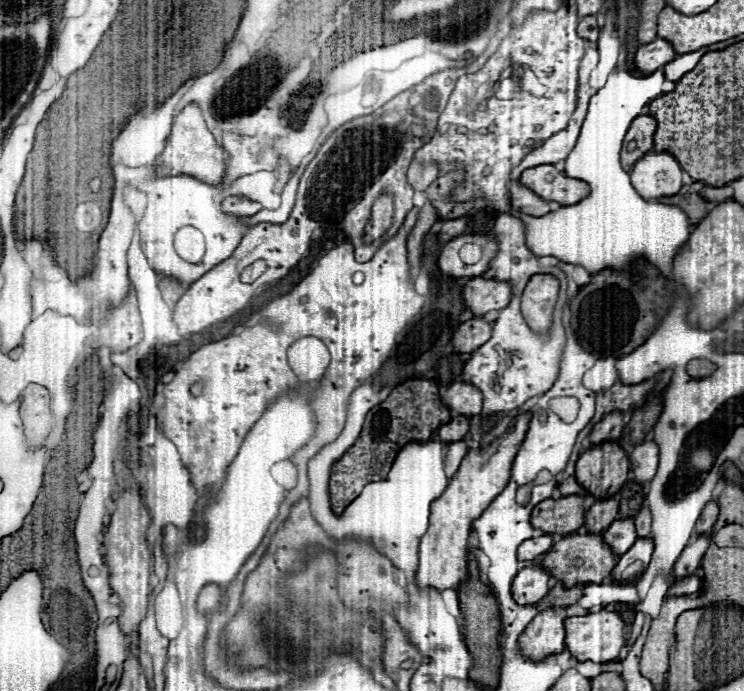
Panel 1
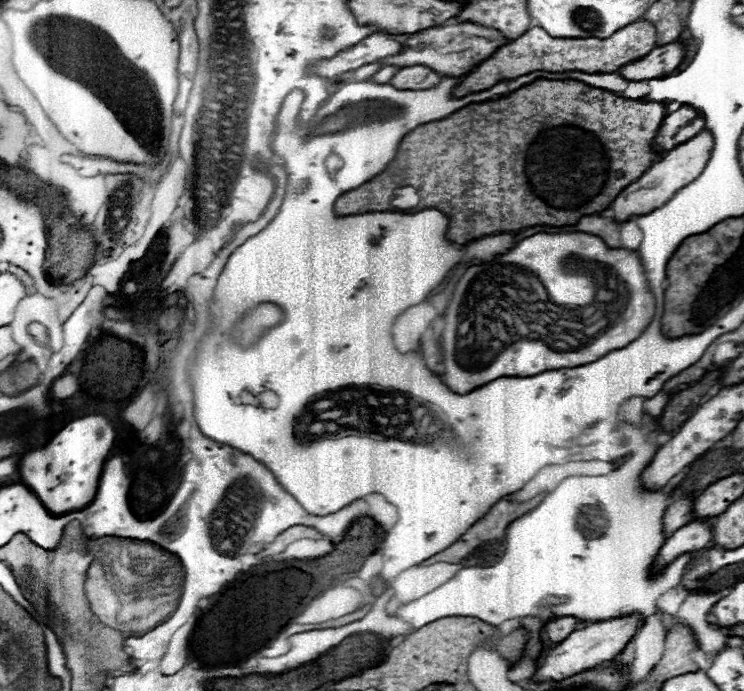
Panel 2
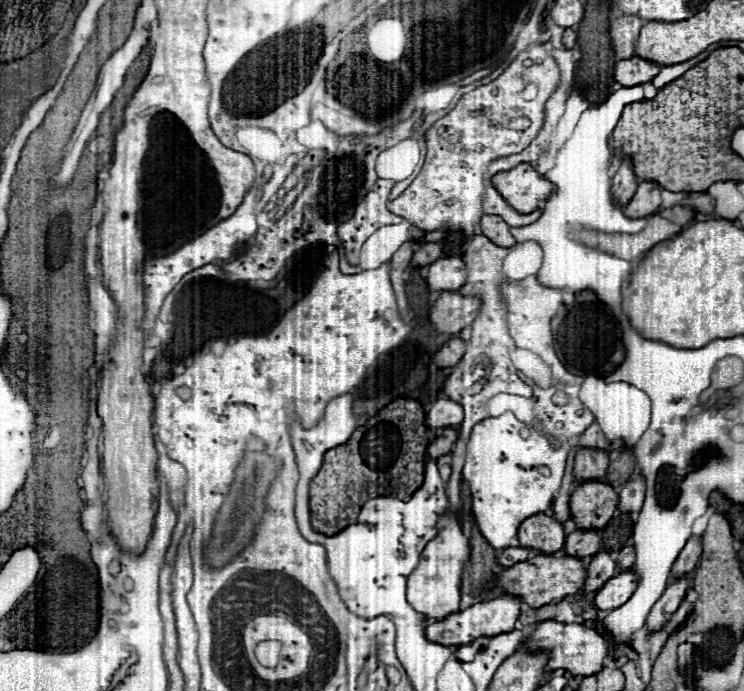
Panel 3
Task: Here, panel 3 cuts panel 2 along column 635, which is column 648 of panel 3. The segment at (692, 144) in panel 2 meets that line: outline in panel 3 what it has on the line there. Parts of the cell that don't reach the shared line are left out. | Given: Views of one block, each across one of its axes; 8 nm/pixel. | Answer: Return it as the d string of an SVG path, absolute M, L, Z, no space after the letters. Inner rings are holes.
M640 182L634 198L624 208L628 218L646 218L654 214L660 206L660 186L656 182Z

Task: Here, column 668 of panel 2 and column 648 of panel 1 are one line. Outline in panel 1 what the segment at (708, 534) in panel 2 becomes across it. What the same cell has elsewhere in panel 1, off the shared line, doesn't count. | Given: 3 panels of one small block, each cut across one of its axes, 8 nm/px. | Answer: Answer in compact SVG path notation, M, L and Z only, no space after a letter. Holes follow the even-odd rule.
M638 538L638 540L634 542L634 546L632 546L626 554L620 556L618 564L616 564L614 570L612 570L612 578L614 578L614 580L620 580L622 572L624 572L632 562L636 562L636 560L640 560L642 564L648 564L648 562L650 562L650 556L652 556L652 550L654 550L652 538Z

